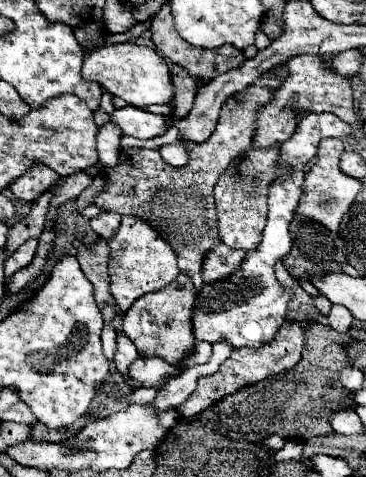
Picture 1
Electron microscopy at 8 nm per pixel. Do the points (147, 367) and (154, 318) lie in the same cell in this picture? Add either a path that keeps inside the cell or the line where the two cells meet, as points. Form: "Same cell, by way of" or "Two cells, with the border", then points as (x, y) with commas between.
Two cells, with the border (140, 355), (158, 355), (158, 357), (164, 358), (167, 362), (170, 363), (177, 363), (180, 359), (184, 359)

